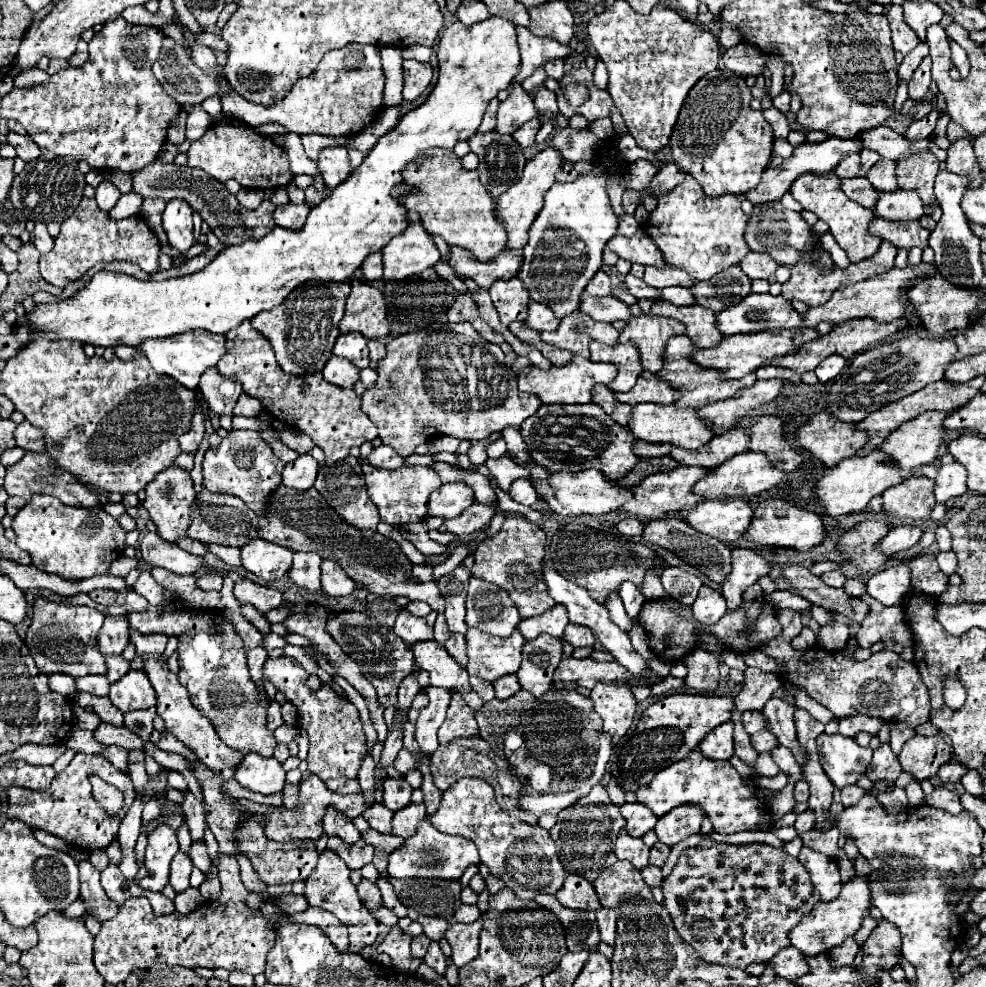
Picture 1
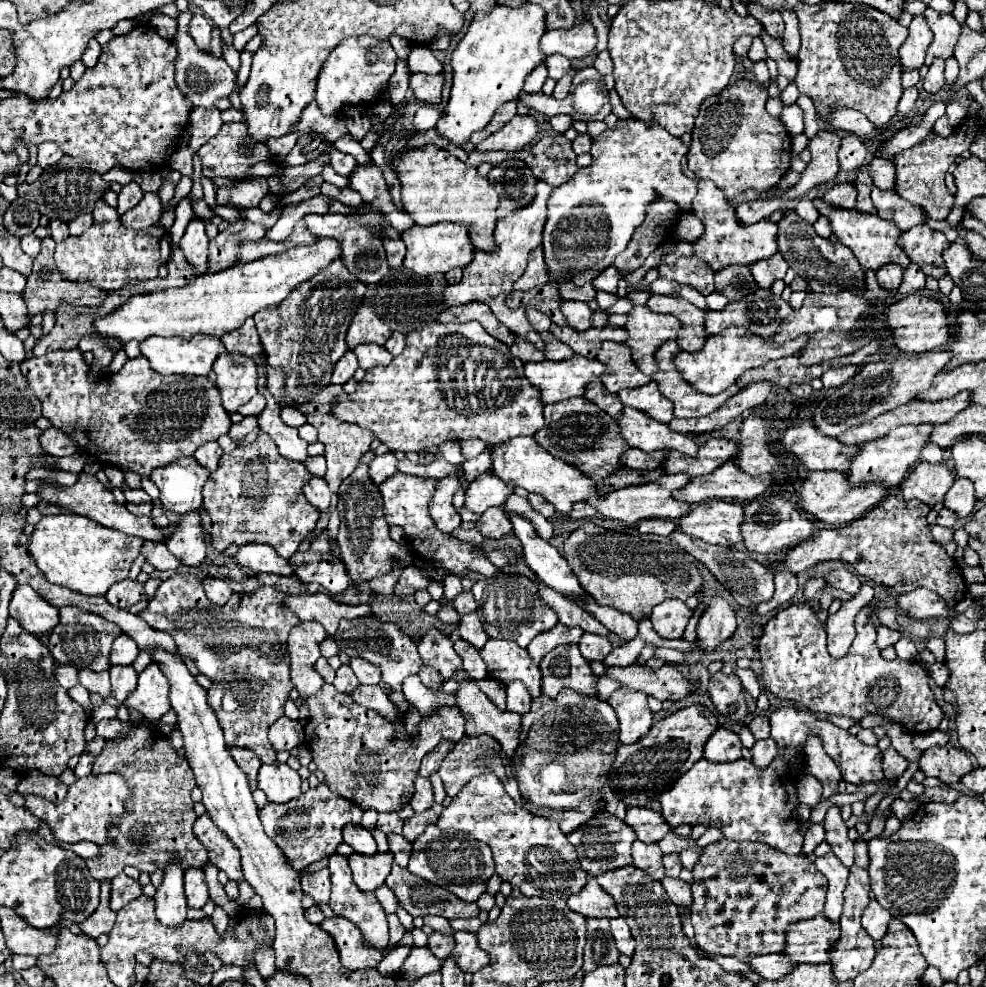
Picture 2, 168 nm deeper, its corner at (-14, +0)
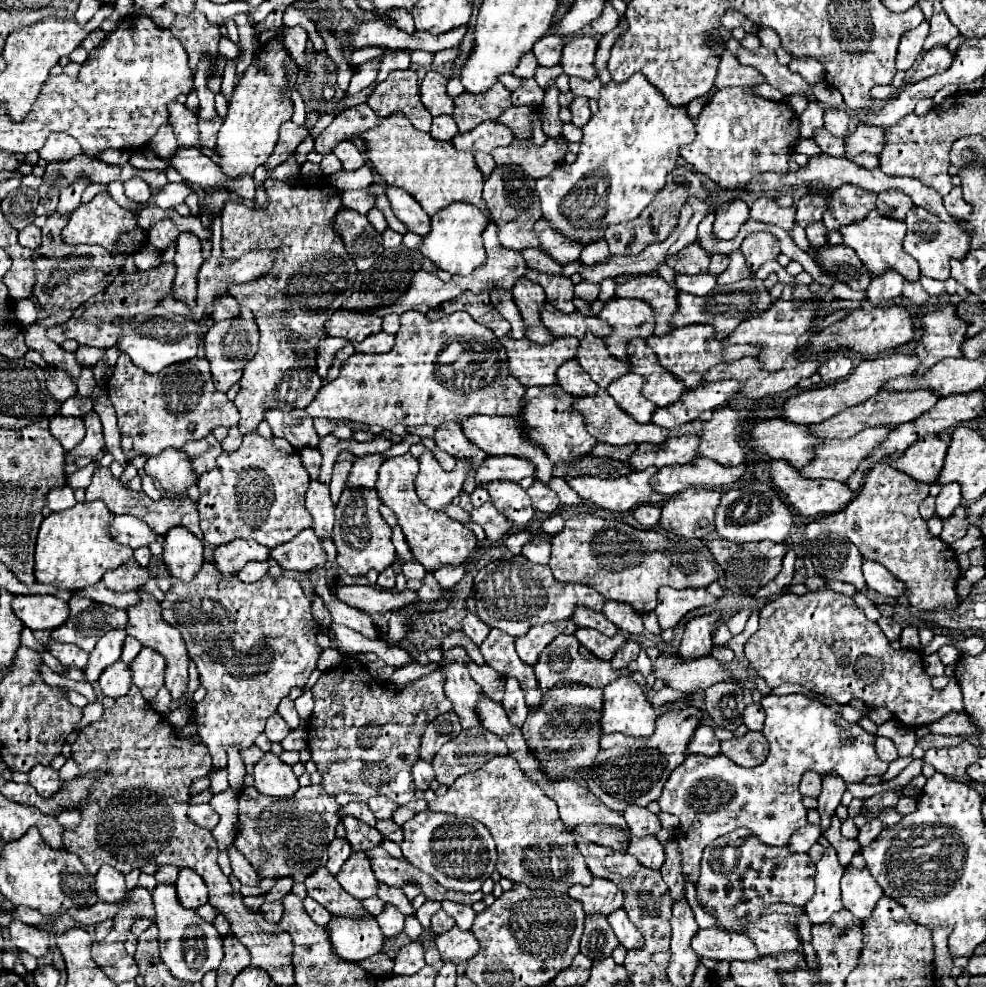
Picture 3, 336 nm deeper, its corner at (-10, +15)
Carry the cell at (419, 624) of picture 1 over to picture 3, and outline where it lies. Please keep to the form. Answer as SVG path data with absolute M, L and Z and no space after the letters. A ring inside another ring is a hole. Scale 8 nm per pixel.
M440 647L442 663L438 667L440 673L444 673L446 683L444 691L446 697L454 703L454 713L460 717L460 723L464 729L478 727L476 717L476 703L480 699L480 685L470 677L468 673L468 653L464 647L452 647L444 649Z

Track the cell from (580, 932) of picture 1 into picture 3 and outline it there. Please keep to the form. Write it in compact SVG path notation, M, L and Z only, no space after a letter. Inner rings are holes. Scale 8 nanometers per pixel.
M602 913L588 915L584 921L580 953L590 957L592 961L598 961L602 957L612 955L616 945L618 945L618 939L616 939L606 915L602 915Z

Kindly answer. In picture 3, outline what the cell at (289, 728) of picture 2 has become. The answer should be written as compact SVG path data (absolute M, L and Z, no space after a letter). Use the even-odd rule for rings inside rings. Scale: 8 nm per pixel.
M274 713L272 717L268 717L268 721L266 721L266 729L264 729L264 733L266 733L266 737L270 739L270 741L282 741L286 735L288 735L288 725L286 725L286 721L278 715L278 713Z

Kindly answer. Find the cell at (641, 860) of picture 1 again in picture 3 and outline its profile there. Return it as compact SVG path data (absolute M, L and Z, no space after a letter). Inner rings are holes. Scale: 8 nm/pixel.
M654 835L632 837L628 853L636 857L644 867L650 867L650 869L660 869L660 865L664 863L664 847Z

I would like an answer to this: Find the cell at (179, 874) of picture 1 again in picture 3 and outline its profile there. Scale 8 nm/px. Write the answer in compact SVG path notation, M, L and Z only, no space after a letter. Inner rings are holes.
M180 869L176 879L176 891L178 891L178 899L188 909L196 909L208 903L206 883L202 881L202 877L198 877L198 873L194 873L194 869Z

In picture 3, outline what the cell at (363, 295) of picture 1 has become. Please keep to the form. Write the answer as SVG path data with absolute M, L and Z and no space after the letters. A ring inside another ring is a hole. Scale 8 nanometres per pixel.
M338 309L330 321L326 321L326 333L334 337L346 337L348 341L362 341L364 337L382 331L382 317L370 311Z

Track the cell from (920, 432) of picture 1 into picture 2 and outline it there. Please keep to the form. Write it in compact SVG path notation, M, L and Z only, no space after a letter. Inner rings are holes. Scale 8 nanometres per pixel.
M932 424L898 426L898 428L890 430L886 436L874 440L874 442L860 444L860 452L852 460L850 470L848 470L848 482L852 486L862 486L862 484L868 484L868 482L886 484L888 488L898 486L908 476L910 468L914 468L914 464L920 460L922 446L926 444L930 432L932 432Z

